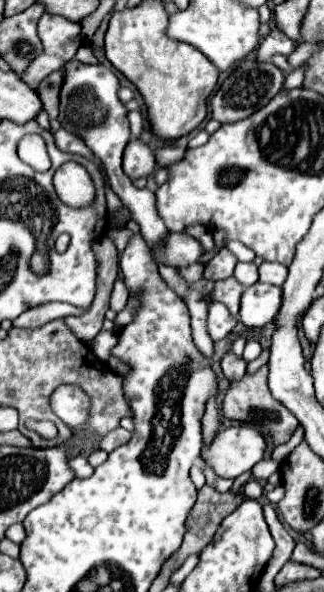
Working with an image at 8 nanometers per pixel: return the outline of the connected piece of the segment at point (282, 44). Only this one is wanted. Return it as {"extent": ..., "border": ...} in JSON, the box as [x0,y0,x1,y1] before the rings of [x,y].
{"extent":[257,28,297,60],"border":[[[273,28],[261,42],[259,52],[257,52],[257,60],[269,60],[273,54],[285,54],[289,56],[291,52],[295,52],[297,44],[293,40],[289,40],[281,30]]]}

